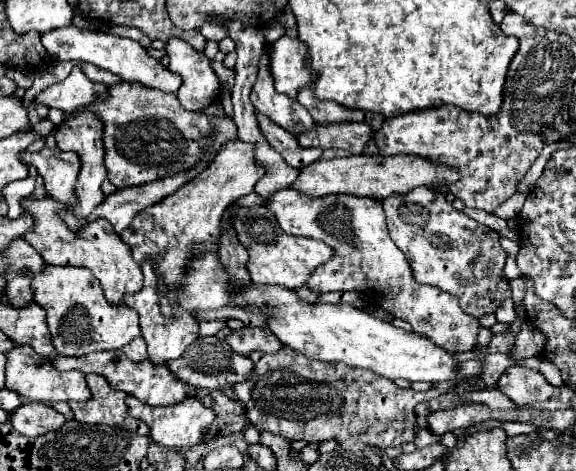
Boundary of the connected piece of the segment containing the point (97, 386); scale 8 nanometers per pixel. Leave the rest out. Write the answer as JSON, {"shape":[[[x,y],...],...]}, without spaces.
{"shape":[[[96,373],[86,375],[86,383],[90,387],[92,397],[84,403],[76,403],[76,401],[68,403],[76,421],[88,425],[98,425],[98,423],[112,427],[120,425],[138,435],[148,435],[146,423],[128,415],[128,407],[124,403],[124,399],[128,397],[126,393],[110,389],[108,381]]]}

